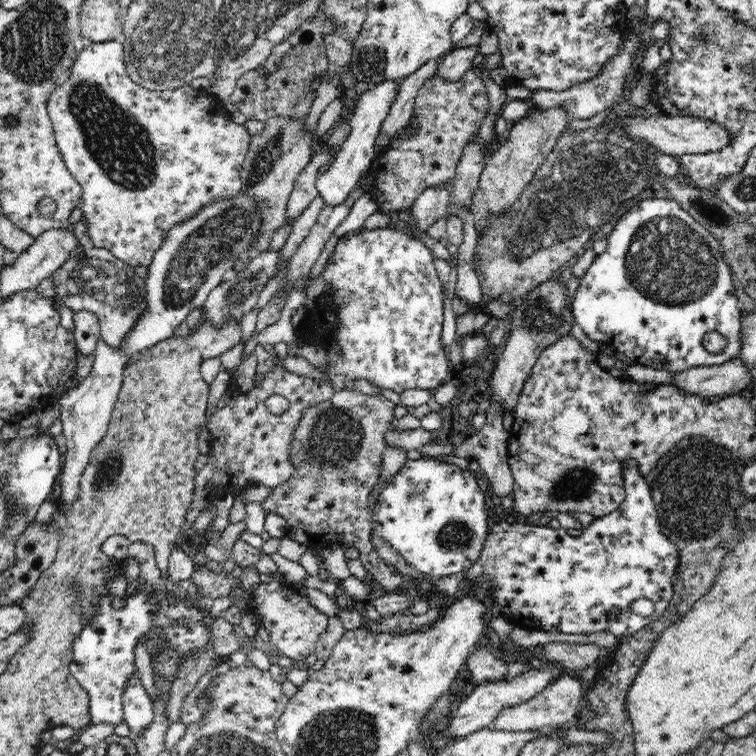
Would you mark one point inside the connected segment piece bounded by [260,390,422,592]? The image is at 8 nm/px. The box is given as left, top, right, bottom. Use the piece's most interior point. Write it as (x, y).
(337, 450)

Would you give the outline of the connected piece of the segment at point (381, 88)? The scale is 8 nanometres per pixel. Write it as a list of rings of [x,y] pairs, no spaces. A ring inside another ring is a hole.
[[[384,81],[360,94],[358,103],[349,115],[351,131],[348,138],[341,144],[331,164],[320,172],[315,180],[324,207],[335,207],[344,203],[352,190],[358,186],[364,172],[371,168],[377,157],[374,150],[376,134],[380,131],[383,120],[389,115],[397,90],[398,82]]]

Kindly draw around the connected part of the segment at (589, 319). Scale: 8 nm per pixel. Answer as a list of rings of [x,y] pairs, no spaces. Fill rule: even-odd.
[[[662,194],[652,198],[652,200],[640,201],[618,220],[612,233],[607,236],[606,251],[594,259],[592,265],[581,279],[571,306],[573,318],[583,328],[589,339],[595,340],[609,350],[614,349],[618,353],[620,352],[632,365],[651,366],[652,368],[668,370],[676,374],[678,372],[686,372],[689,368],[697,366],[711,367],[736,359],[740,356],[743,347],[743,318],[745,316],[740,309],[740,300],[736,296],[736,291],[740,285],[734,278],[731,267],[726,258],[724,258],[723,249],[720,247],[719,240],[708,228],[704,228],[697,220],[694,220],[694,217],[689,215],[687,209],[677,199]],[[708,332],[720,332],[720,334],[724,334],[728,338],[728,345],[722,352],[712,354],[706,351],[702,342],[704,342],[704,336]]]

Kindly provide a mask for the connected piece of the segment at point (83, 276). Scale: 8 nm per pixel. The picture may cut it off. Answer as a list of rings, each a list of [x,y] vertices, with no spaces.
[[[92,247],[68,259],[56,272],[56,296],[63,300],[63,304],[74,312],[88,311],[99,319],[101,338],[110,346],[120,346],[126,332],[138,320],[142,306],[144,306],[144,277],[134,273],[133,266],[116,258],[108,249]]]

